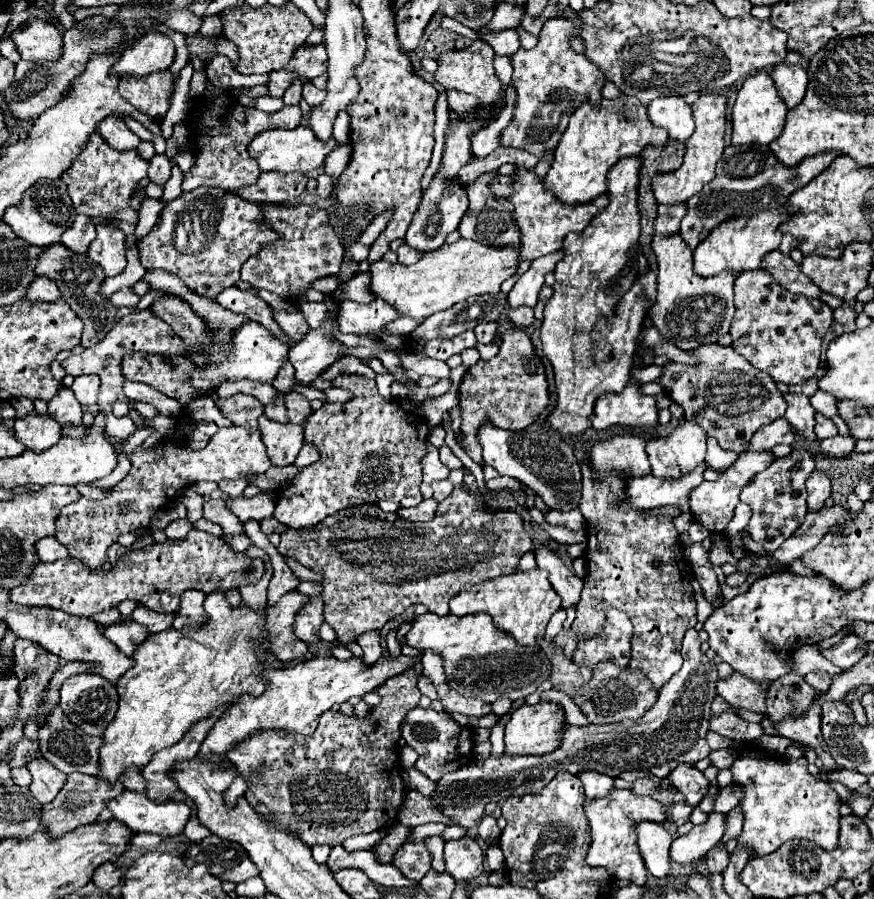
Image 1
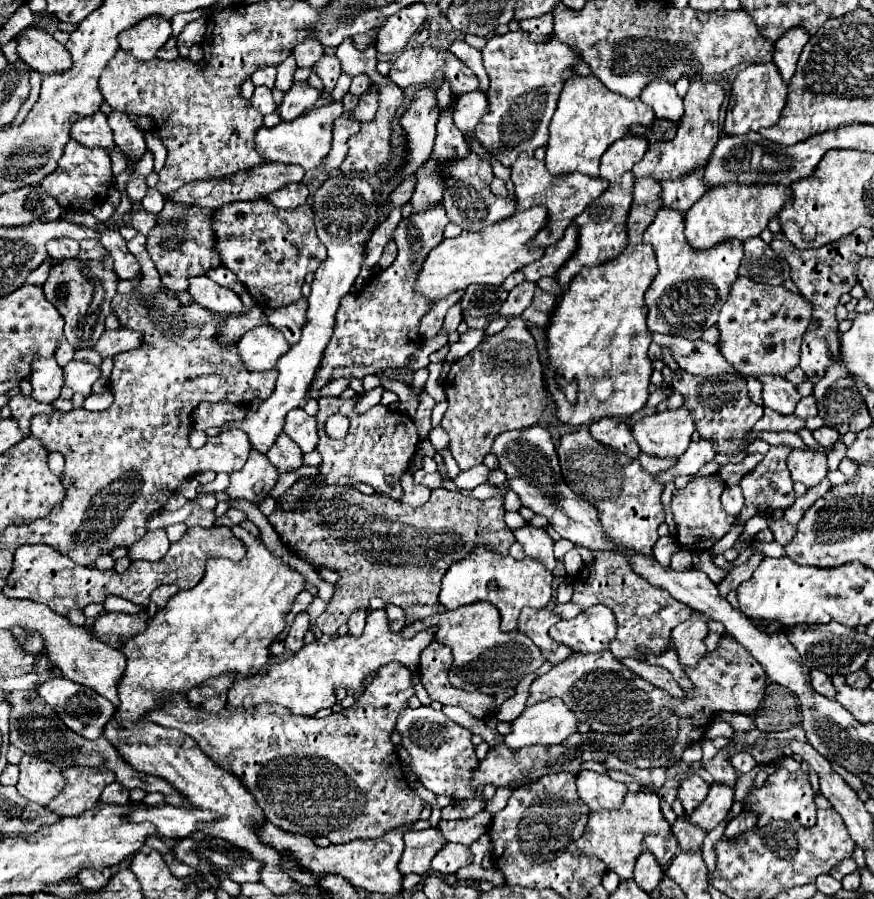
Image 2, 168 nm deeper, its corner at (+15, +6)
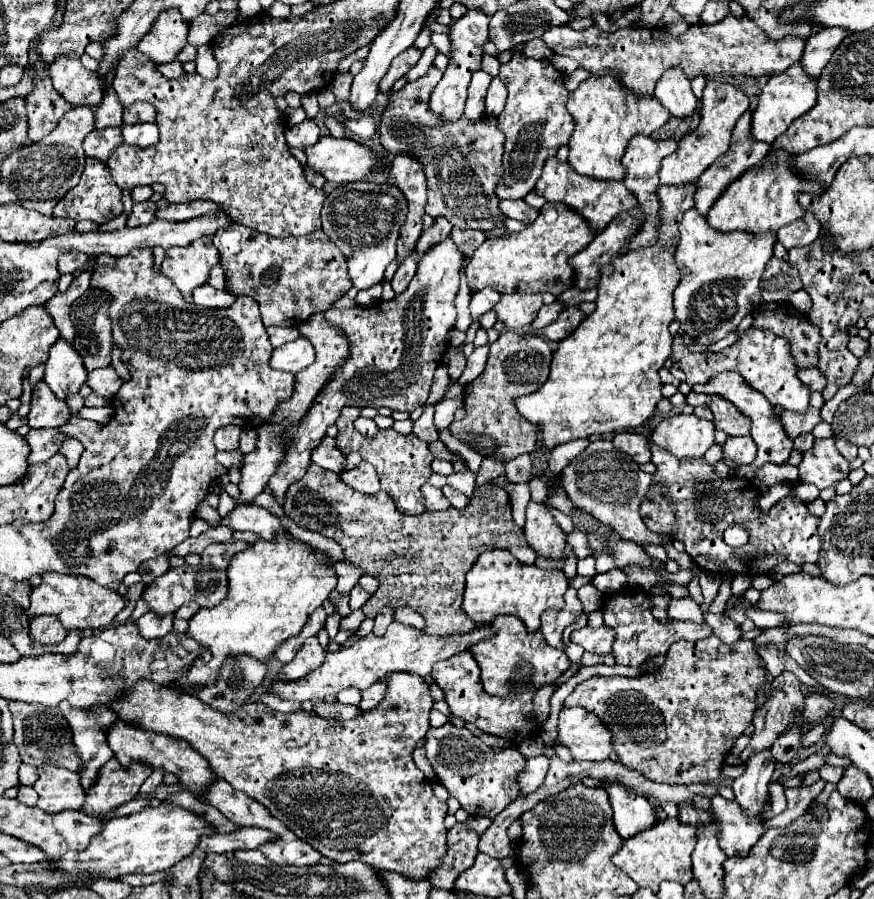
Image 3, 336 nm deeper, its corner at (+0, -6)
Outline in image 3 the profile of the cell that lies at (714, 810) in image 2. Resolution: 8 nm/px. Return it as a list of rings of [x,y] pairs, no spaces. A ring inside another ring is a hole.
[[[769,749],[751,753],[745,763],[745,773],[733,781],[735,801],[747,815],[759,815],[769,795],[769,781],[773,775],[773,757]]]

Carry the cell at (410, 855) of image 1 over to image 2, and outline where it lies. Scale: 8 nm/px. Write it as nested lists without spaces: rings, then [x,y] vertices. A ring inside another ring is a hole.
[[[436,827],[422,829],[422,831],[406,831],[404,833],[406,847],[398,861],[400,873],[424,875],[430,869],[430,861],[432,861],[436,849],[440,849],[440,845],[444,845],[444,843],[446,843],[446,839],[442,837],[442,833]]]

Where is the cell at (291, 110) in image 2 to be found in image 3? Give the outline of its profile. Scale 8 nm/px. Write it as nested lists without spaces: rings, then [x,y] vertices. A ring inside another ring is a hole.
[[[303,121],[299,125],[291,125],[287,127],[287,133],[285,133],[285,139],[287,139],[287,145],[289,147],[295,147],[295,149],[305,149],[309,145],[315,145],[319,141],[319,127],[315,125],[315,121]]]

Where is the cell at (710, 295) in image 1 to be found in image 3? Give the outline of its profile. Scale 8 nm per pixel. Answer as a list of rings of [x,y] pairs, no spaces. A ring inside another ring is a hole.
[[[695,209],[685,213],[679,231],[681,241],[675,251],[675,261],[679,267],[687,267],[689,275],[675,289],[675,319],[681,323],[681,333],[691,335],[695,343],[717,343],[761,303],[759,281],[773,257],[777,235],[721,233],[709,227],[707,219]]]

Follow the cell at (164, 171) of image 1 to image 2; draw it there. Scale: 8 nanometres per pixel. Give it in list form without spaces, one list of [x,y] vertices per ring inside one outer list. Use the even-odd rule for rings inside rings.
[[[136,175],[136,177],[130,179],[130,183],[128,183],[128,187],[126,187],[126,193],[128,193],[130,201],[140,201],[140,199],[144,199],[146,189],[148,189],[148,185],[146,185],[146,177]]]

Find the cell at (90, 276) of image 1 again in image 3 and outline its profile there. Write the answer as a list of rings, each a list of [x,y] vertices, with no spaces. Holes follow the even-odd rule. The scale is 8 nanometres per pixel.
[[[89,289],[75,305],[71,319],[75,325],[75,349],[83,357],[85,369],[93,371],[111,365],[111,321],[107,321],[107,293]]]

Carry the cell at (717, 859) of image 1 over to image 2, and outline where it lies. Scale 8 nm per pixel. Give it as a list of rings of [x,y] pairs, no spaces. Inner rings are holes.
[[[684,815],[678,817],[678,821],[672,825],[672,833],[674,833],[674,837],[678,839],[682,851],[688,851],[688,853],[700,851],[702,841],[704,841],[704,837],[706,837],[706,833],[704,833],[702,829],[696,829],[694,825],[690,825]]]

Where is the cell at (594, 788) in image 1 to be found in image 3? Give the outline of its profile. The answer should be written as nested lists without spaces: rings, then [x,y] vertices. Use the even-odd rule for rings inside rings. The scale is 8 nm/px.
[[[609,785],[607,793],[611,797],[615,829],[623,839],[635,837],[659,821],[655,809],[643,795],[637,795],[623,785]]]

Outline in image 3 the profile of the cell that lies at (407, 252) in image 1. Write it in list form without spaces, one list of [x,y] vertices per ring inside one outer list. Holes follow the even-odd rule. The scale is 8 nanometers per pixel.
[[[411,255],[411,257],[407,257],[407,261],[403,261],[403,263],[399,265],[399,269],[397,269],[397,273],[395,273],[393,281],[391,281],[391,287],[393,287],[393,291],[395,291],[397,295],[401,295],[401,293],[407,289],[407,285],[409,285],[409,281],[413,279],[415,271],[417,271],[417,261],[415,261],[415,257]]]

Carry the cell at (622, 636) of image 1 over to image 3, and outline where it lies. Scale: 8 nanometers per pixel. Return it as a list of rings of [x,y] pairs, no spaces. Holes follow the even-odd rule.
[[[583,627],[583,629],[571,633],[571,641],[581,645],[589,653],[607,655],[607,653],[611,653],[611,645],[615,641],[615,631],[611,627],[599,627],[599,629]]]

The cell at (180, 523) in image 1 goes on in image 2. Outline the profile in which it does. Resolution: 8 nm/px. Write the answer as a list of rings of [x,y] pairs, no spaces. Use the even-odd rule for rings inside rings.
[[[156,529],[146,533],[138,543],[128,547],[128,557],[132,561],[136,559],[146,559],[146,561],[158,561],[166,555],[170,547],[170,541],[166,537],[166,529]]]

